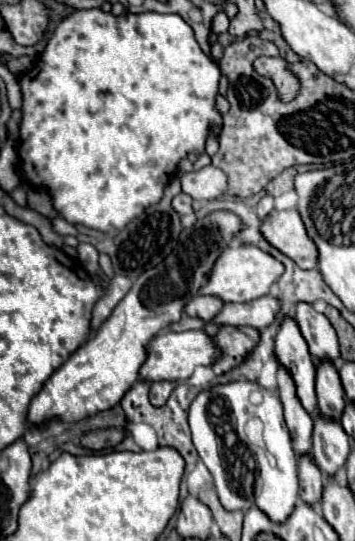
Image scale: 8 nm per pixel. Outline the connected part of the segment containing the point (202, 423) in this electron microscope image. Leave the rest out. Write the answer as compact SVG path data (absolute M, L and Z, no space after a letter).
M239 379L201 391L191 403L189 425L197 453L213 475L223 507L229 511L247 511L247 507L255 503L259 509L267 511L275 523L279 523L279 519L287 519L291 507L297 503L297 459L283 459L277 467L269 465L267 451L253 445L245 435L245 423L255 415L275 415L275 425L281 423L281 427L287 427L279 395L259 383Z

